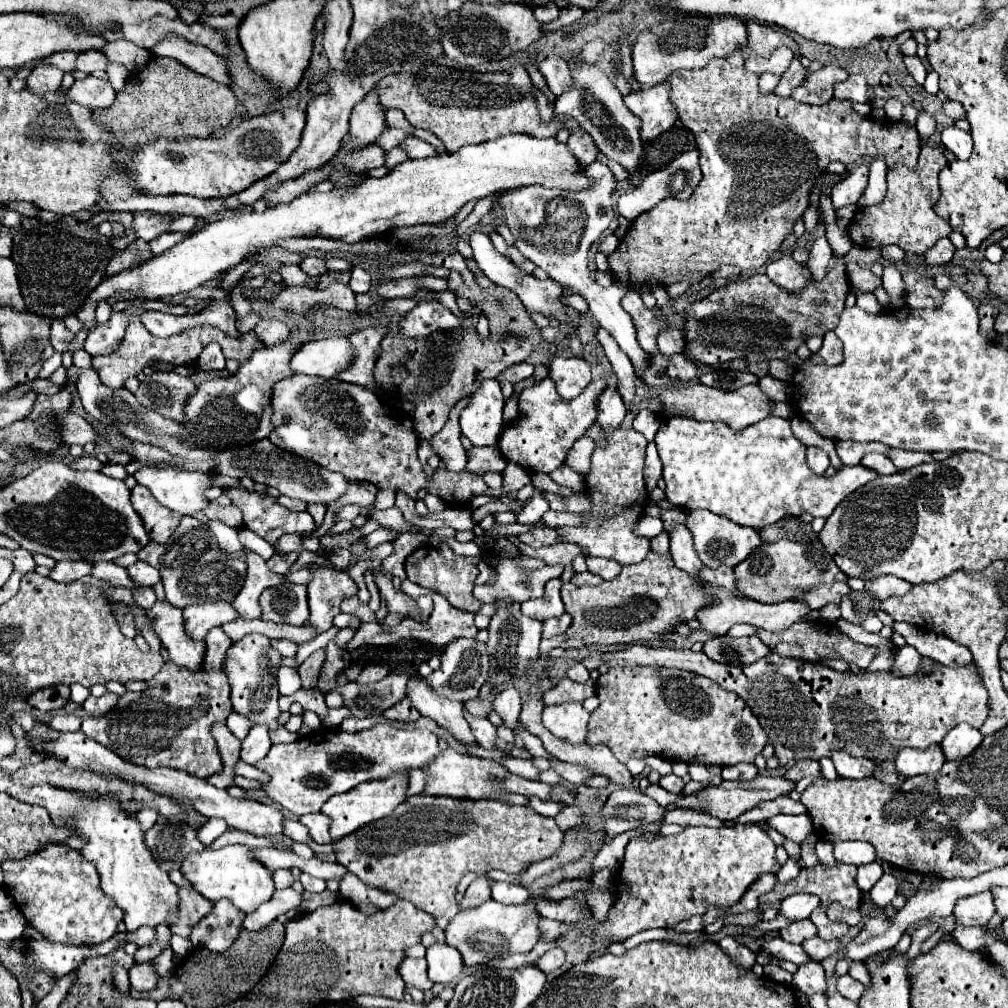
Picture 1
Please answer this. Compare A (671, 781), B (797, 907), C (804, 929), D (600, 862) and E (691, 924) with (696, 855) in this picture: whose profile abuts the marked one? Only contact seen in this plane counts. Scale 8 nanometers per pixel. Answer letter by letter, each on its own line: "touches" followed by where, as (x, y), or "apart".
A: apart
B: apart
C: apart
D: touches (625, 852)
E: touches (688, 917)

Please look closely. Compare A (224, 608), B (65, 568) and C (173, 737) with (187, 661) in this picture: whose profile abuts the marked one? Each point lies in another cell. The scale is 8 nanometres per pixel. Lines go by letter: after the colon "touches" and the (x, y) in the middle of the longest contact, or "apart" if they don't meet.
A: touches (187, 630)
B: apart
C: touches (188, 667)

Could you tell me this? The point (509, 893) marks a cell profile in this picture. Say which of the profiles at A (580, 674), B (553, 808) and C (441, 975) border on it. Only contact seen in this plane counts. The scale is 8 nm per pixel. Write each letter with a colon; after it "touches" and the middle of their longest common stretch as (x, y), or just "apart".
A: apart
B: apart
C: apart

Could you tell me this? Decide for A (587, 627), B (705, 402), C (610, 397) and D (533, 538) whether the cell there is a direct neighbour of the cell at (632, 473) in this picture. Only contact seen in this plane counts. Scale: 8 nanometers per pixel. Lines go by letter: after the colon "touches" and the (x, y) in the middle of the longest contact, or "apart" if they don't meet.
A: touches (639, 562)
B: apart
C: touches (606, 427)
D: touches (556, 536)

